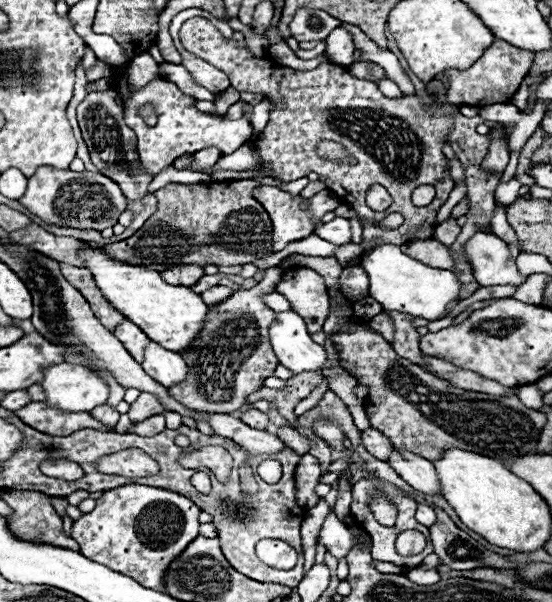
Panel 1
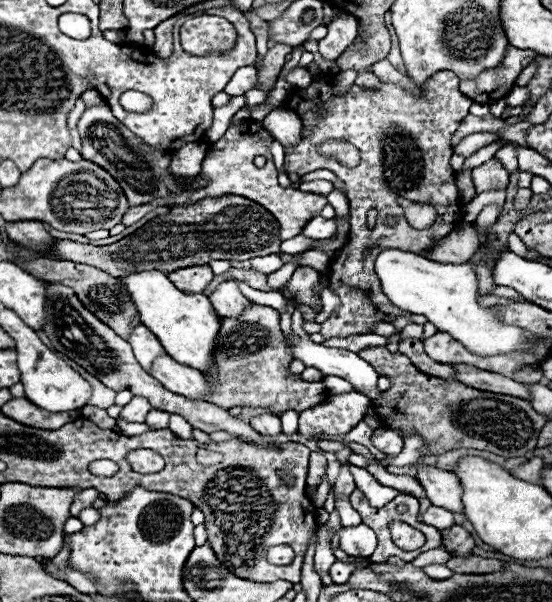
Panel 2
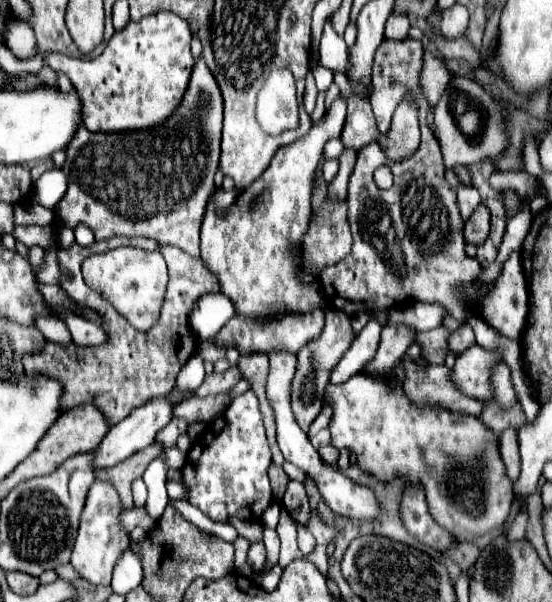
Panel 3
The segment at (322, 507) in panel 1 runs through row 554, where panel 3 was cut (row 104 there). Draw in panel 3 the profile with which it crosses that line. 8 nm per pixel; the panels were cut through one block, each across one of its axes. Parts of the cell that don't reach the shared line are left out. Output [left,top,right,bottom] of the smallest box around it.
[304,74,316,114]

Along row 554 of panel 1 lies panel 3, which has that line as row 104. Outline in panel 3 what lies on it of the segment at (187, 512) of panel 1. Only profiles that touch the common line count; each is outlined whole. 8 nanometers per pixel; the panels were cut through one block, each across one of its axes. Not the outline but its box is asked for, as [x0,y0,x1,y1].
[48,10,194,132]

